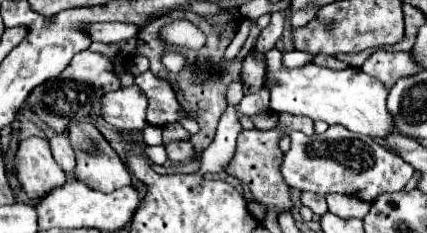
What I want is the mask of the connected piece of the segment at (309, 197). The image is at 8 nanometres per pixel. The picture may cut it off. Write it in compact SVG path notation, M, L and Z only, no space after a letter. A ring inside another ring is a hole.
M302 191L301 203L309 207L315 215L321 216L328 211L325 197L313 192Z

